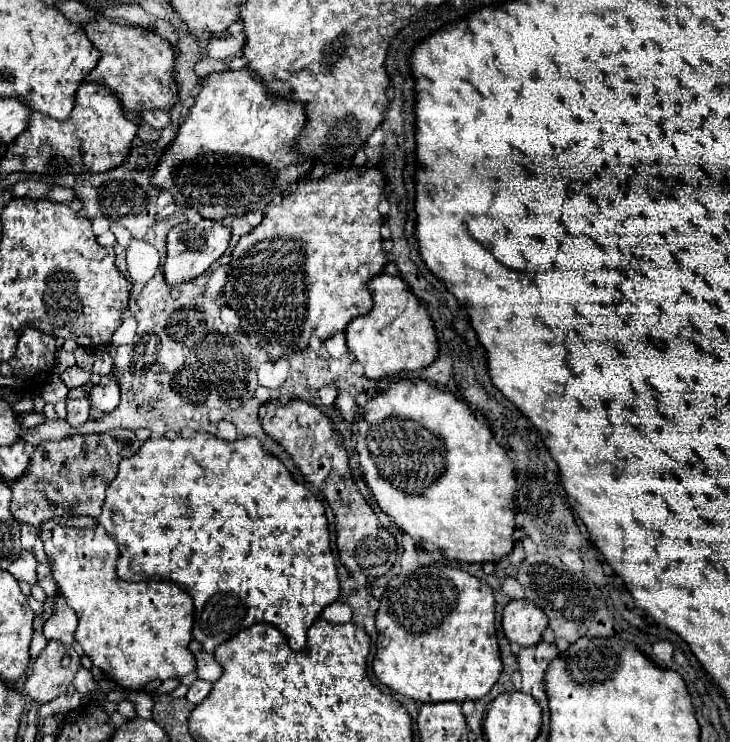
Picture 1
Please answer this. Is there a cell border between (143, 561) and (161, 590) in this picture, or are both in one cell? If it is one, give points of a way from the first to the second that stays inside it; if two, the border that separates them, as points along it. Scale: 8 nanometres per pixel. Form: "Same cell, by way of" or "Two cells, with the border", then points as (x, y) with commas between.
Two cells, with the border (122, 579), (132, 582), (168, 581), (176, 583), (189, 595)

